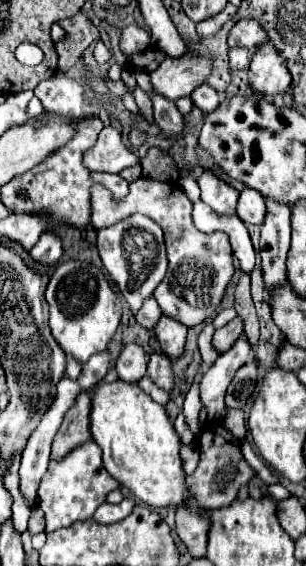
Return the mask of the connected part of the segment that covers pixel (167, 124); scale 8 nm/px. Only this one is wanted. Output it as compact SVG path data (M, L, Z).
M149 94L149 98L153 102L153 118L161 126L165 136L181 134L185 124L183 124L183 116L177 110L175 102L169 102L169 98L163 98L157 94Z

